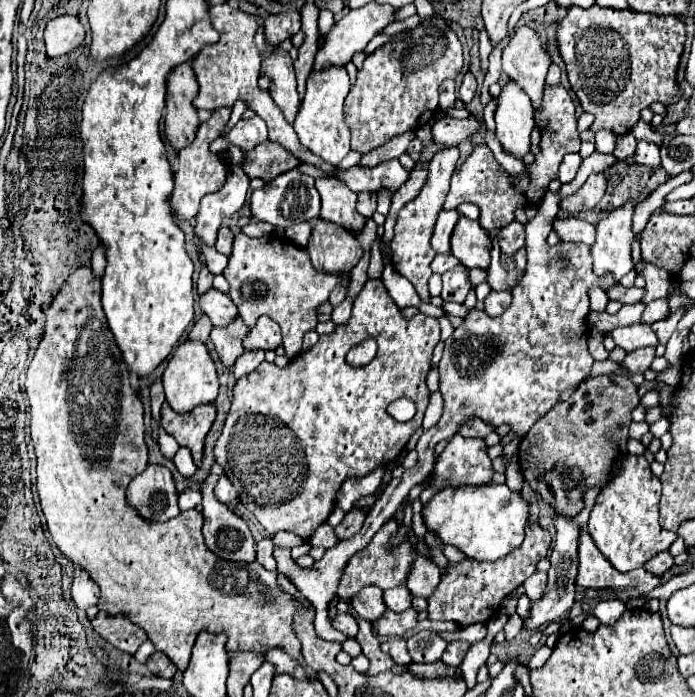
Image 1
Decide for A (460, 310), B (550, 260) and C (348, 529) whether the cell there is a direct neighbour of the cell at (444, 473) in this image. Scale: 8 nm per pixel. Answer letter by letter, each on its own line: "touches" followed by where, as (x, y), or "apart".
A: apart
B: touches (433, 464)
C: apart

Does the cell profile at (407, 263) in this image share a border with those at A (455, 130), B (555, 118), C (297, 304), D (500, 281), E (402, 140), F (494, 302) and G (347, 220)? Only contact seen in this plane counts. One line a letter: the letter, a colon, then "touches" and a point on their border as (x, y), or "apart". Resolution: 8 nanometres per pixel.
A: touches (442, 150)
B: touches (448, 188)
C: apart
D: apart
E: apart
F: apart
G: apart

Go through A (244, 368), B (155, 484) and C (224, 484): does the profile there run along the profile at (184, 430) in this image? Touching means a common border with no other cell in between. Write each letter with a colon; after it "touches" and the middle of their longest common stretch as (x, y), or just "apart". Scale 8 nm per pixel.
A: apart
B: apart
C: apart

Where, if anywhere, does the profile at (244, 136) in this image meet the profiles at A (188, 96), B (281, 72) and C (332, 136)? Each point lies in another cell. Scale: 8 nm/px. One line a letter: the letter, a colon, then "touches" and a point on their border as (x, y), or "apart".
A: apart
B: apart
C: apart

